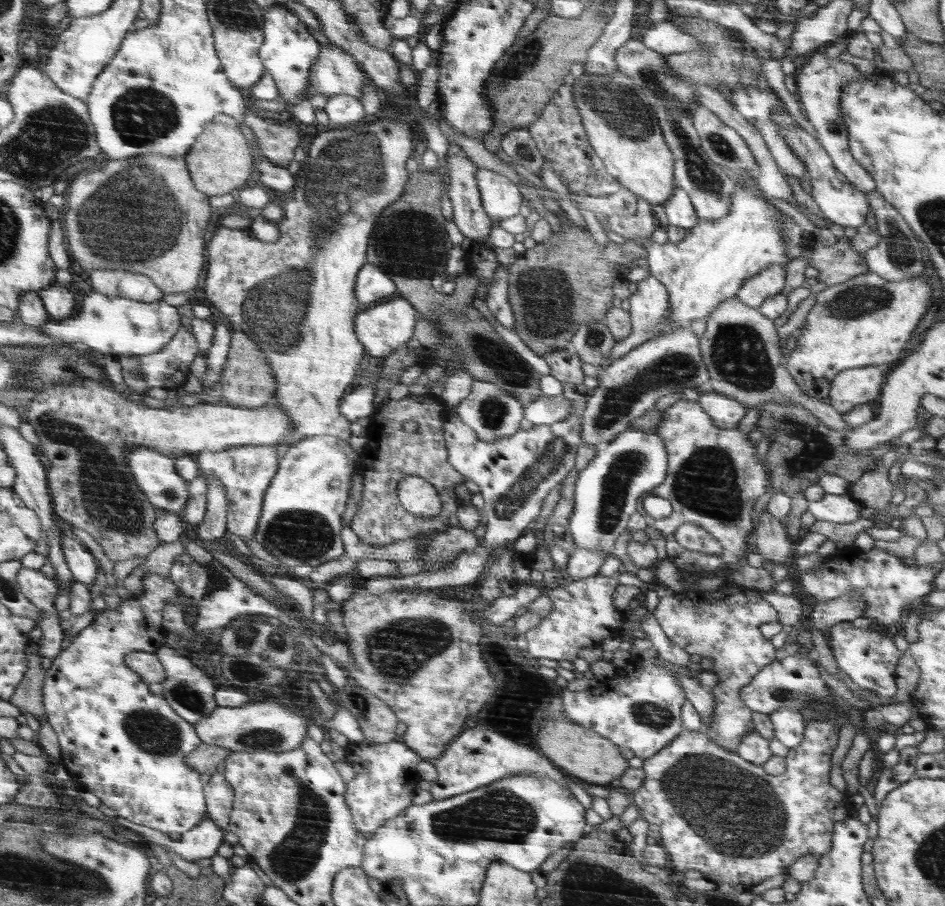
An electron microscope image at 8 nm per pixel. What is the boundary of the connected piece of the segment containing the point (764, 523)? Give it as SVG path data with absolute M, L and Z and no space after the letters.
M766 509L760 515L756 525L754 551L763 556L768 567L786 564L786 558L790 556L790 550L792 550L786 530L778 520L780 519L776 519L776 516L767 512Z

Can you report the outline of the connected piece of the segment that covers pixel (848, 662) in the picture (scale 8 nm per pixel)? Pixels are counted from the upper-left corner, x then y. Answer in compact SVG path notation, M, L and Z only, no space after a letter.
M848 621L837 622L825 634L833 656L840 667L852 679L858 688L870 690L879 697L896 694L896 664L901 653L894 646L894 641L874 629L852 627Z

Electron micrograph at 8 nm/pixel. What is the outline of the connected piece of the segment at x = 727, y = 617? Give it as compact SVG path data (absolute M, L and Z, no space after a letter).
M725 582L716 591L700 591L696 593L684 593L672 595L670 598L661 598L652 614L656 617L658 624L664 634L675 642L682 650L688 654L701 654L702 658L712 658L714 660L714 671L720 677L720 683L710 688L715 700L715 709L712 713L712 725L706 729L708 738L718 746L723 747L728 752L736 753L736 749L743 742L743 738L755 732L752 722L752 710L740 697L740 692L750 685L752 680L764 668L774 662L776 649L762 635L758 626L766 622L779 622L779 614L776 609L766 602L760 595L760 589L742 586L734 582Z

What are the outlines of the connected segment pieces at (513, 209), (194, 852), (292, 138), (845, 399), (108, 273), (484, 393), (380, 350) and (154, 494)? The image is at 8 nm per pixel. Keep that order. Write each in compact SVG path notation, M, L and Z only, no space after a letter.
M479 169L476 175L483 207L493 226L507 218L515 217L522 208L518 185L512 179L491 170Z
M210 817L194 829L182 833L179 840L171 840L168 835L156 829L145 828L143 831L148 843L156 843L195 864L199 859L215 856L225 835Z
M248 108L245 110L245 124L251 128L259 142L259 150L266 160L288 168L292 162L294 150L298 148L300 134L296 128L288 126L288 122L268 123L266 120L254 115Z
M881 366L846 368L831 383L830 405L846 414L858 404L872 402L881 394L887 370Z
M96 270L91 272L96 291L110 296L132 298L142 302L162 301L164 292L146 274L128 271Z
M475 379L470 394L457 404L455 411L457 417L472 428L477 437L484 442L496 442L505 436L512 436L520 429L520 422L524 418L523 404L510 392L494 386L492 382Z
M395 295L356 318L356 334L370 356L392 354L413 337L416 310L408 300Z
M140 445L127 454L132 472L148 498L160 510L183 513L190 498L187 479L174 468L172 458L147 446Z

